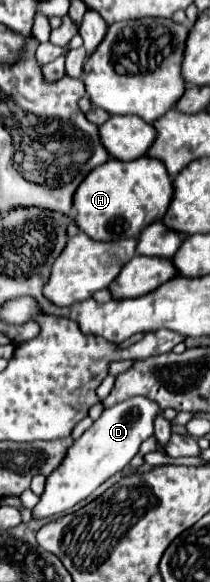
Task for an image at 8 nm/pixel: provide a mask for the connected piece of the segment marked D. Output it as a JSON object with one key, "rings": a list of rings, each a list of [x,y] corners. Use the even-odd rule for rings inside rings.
{"rings":[[[131,397],[119,405],[107,407],[103,415],[67,449],[61,465],[47,477],[45,491],[39,497],[39,503],[31,509],[33,519],[55,517],[67,513],[79,501],[89,497],[103,481],[129,465],[137,455],[139,445],[153,435],[153,421],[159,413],[159,405],[147,397]]]}

